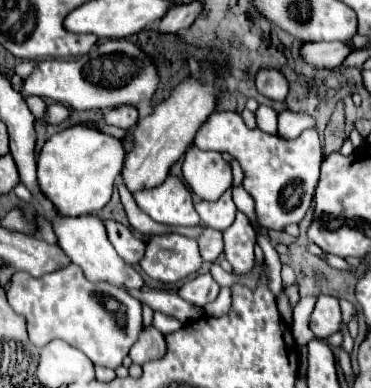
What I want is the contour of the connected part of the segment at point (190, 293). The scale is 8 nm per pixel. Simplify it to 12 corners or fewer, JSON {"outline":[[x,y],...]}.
{"outline":[[210,273],[198,275],[178,289],[184,301],[204,307],[220,287]]}

